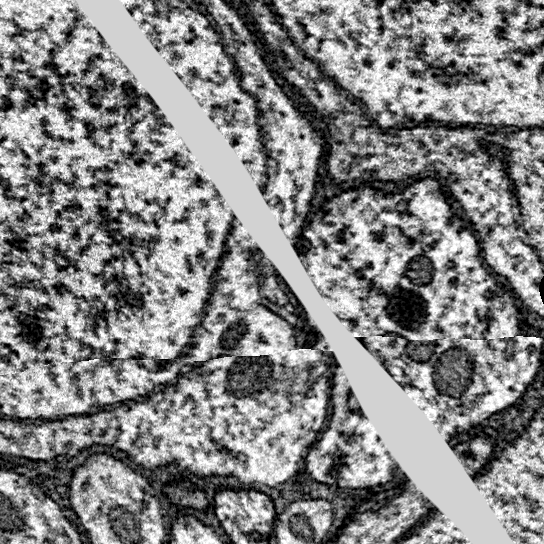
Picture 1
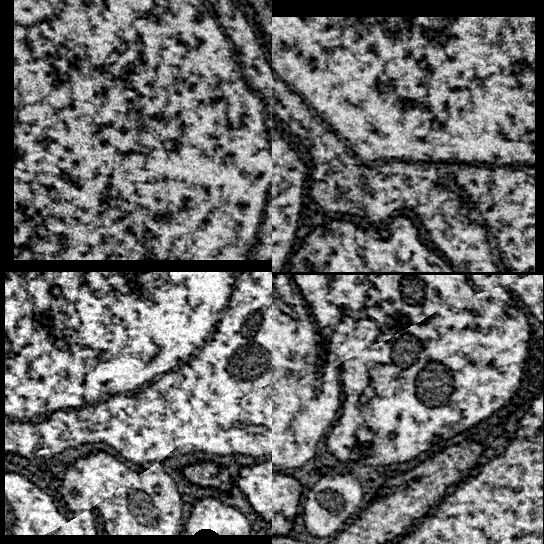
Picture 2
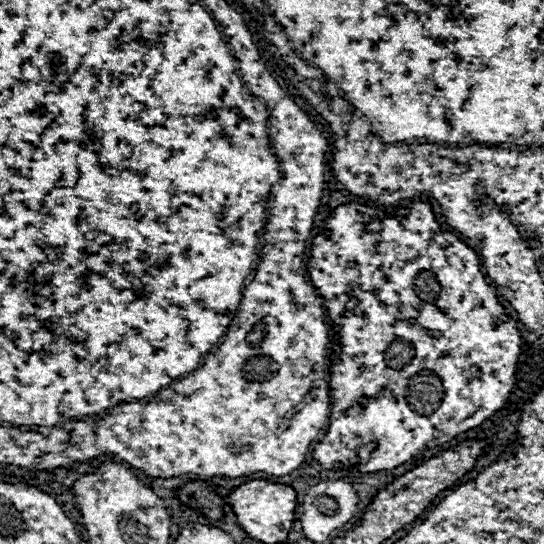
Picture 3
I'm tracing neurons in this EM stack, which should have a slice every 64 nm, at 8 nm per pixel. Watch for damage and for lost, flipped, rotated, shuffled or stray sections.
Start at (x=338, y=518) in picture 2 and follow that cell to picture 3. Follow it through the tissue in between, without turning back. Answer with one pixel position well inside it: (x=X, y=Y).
(x=324, y=507)

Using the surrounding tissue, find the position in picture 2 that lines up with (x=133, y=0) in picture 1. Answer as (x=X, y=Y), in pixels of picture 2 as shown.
(x=136, y=1)

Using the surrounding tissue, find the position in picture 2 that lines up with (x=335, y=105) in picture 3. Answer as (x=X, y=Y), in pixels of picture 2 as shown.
(x=314, y=127)

